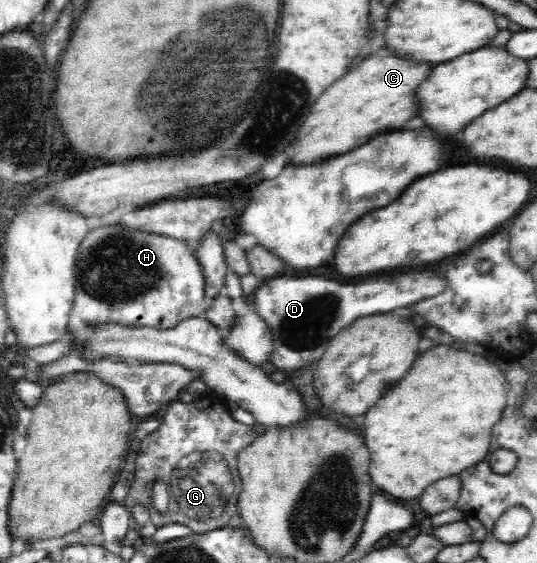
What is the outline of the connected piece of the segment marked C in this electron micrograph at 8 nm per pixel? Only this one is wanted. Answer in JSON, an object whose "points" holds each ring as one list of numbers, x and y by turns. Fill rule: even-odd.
{"points":[[385,47,375,52,368,51,361,62,350,67,349,74,319,96,311,116,299,132,299,138,287,150,289,156,285,156,285,164,308,165,331,155,349,152,369,139,403,128,409,120,417,118,417,110,421,110,421,102,417,102,413,94,417,94,417,86,425,82,434,66,423,61,407,61]]}

